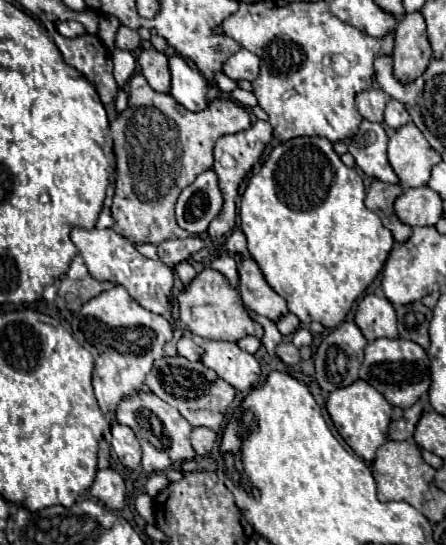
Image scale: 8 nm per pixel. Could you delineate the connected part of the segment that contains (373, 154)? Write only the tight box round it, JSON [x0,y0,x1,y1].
[350,121,398,183]

